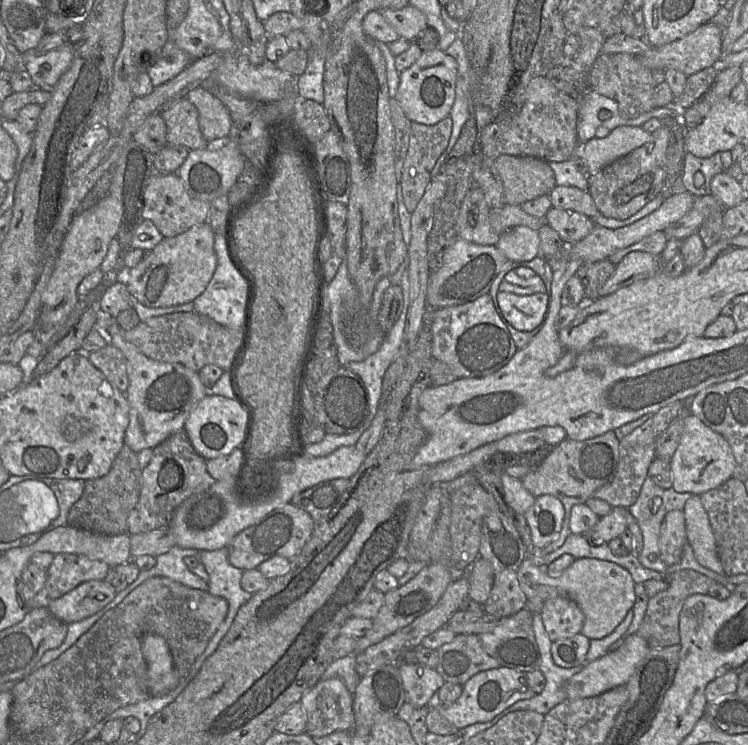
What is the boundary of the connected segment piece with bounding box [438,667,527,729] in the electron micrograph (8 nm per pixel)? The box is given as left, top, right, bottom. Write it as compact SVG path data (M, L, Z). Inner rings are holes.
M504 667L482 671L471 677L462 686L461 696L452 705L448 707L440 706L438 710L457 729L476 723L489 722L515 703L527 700L520 697L520 692L524 690L525 675L524 672Z

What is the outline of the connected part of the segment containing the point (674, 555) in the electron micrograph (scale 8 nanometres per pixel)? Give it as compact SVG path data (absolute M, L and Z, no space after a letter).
M683 510L670 511L665 516L660 528L660 558L668 567L679 563L686 544L684 512Z

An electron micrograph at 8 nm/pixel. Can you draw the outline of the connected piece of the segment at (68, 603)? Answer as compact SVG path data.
M105 579L89 580L52 601L47 609L66 624L81 621L100 611L116 596Z

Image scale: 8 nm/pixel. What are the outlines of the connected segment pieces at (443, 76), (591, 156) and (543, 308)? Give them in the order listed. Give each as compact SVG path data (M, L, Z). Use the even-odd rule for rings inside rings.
M437 48L423 52L420 58L399 74L395 100L411 122L434 125L449 115L456 98L458 64L454 58Z
M620 126L611 130L605 138L590 139L581 146L581 166L587 175L592 175L638 149L651 139L651 133L641 127Z
M533 270L510 271L497 293L498 313L508 329L531 331L540 326L548 309L548 290Z

